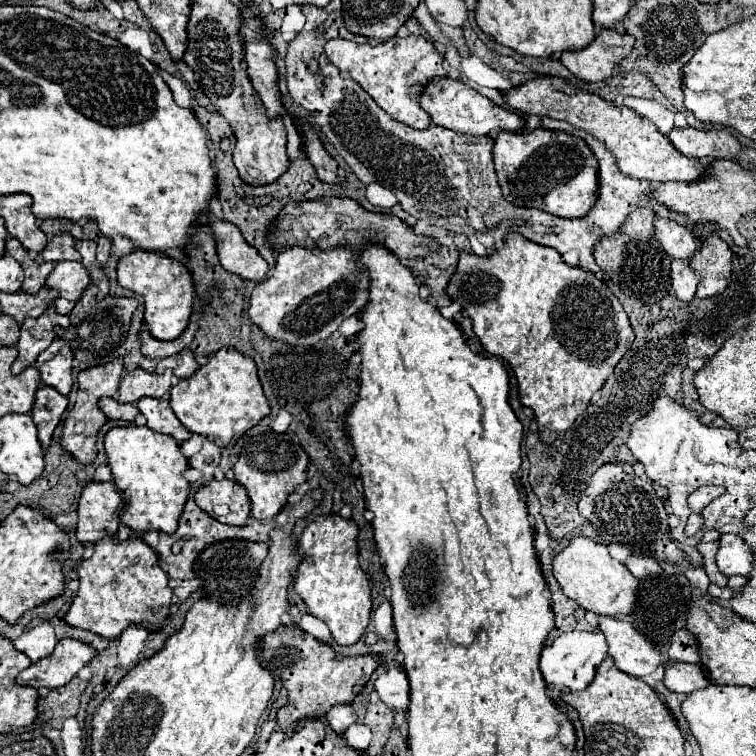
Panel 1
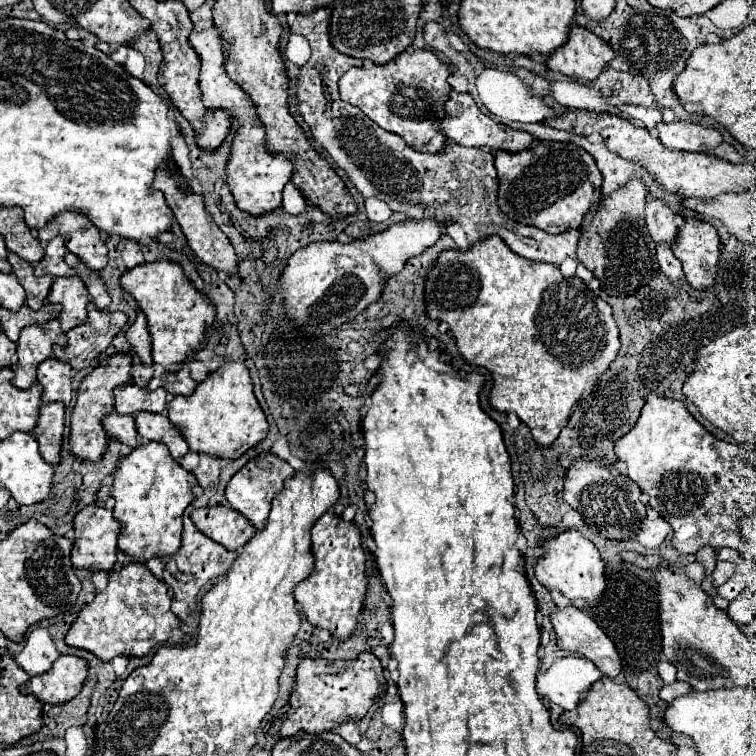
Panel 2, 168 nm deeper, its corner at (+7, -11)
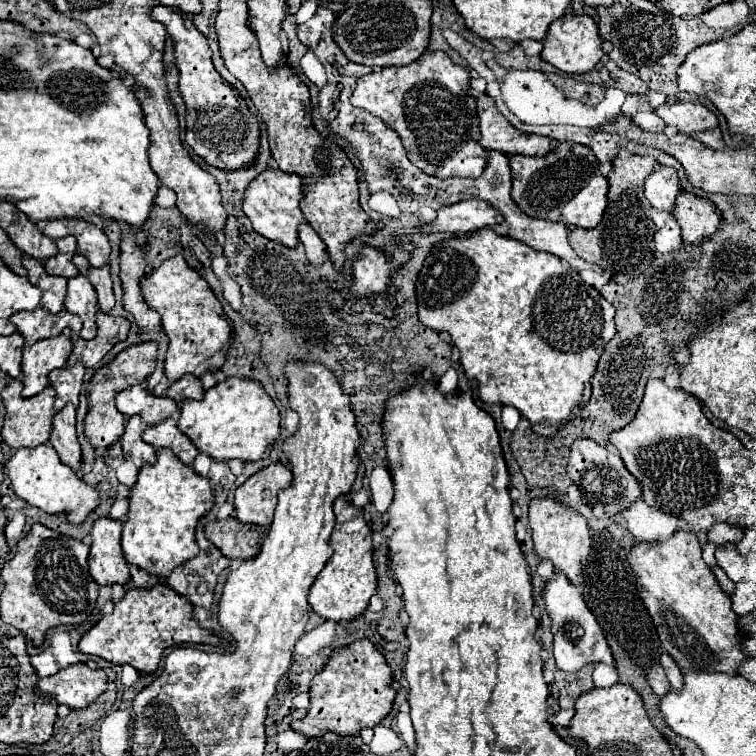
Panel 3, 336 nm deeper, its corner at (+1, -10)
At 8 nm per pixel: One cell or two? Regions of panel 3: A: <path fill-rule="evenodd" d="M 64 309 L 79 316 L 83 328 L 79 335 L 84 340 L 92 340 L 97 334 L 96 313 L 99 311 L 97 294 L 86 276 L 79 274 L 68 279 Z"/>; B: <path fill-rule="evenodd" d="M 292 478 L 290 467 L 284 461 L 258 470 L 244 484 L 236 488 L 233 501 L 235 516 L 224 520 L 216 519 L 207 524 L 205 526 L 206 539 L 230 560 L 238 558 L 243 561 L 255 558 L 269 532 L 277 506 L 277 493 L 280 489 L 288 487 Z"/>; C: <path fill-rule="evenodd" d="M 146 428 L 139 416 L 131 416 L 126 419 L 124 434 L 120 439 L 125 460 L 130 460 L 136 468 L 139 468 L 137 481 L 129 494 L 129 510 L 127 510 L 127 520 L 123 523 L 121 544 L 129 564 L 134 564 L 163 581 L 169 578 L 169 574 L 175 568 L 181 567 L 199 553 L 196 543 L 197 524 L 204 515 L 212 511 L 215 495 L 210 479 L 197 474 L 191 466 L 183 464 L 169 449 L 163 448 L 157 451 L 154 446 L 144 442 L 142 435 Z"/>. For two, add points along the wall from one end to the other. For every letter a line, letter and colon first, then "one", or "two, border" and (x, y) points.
A: one
B: two, border (234, 517), (243, 522), (268, 527)
C: two, border (157, 451), (154, 463), (146, 463), (139, 469)

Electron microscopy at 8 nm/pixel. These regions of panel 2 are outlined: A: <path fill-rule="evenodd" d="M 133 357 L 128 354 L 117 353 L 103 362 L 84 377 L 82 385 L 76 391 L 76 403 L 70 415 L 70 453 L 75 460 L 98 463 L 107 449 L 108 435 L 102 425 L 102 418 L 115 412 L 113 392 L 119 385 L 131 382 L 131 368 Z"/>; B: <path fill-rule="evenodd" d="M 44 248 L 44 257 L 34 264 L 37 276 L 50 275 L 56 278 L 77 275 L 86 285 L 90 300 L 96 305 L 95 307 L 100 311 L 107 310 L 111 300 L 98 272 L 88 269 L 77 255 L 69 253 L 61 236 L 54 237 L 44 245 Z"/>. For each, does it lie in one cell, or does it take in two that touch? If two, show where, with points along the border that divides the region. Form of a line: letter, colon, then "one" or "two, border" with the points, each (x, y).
A: one
B: two, border (68, 253), (64, 256), (64, 261), (77, 274)

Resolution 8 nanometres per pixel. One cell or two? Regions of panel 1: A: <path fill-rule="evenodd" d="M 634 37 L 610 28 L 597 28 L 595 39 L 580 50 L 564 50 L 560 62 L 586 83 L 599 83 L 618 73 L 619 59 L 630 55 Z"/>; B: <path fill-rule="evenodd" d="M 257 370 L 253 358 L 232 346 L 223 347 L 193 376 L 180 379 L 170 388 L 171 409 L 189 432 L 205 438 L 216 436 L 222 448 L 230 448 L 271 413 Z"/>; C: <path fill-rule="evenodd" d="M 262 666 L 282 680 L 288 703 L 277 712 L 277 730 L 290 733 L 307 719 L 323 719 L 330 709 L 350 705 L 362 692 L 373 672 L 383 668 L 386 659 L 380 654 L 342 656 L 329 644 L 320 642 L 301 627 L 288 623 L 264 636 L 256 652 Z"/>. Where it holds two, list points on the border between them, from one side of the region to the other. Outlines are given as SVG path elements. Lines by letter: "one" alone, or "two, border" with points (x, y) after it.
A: one
B: one
C: one

